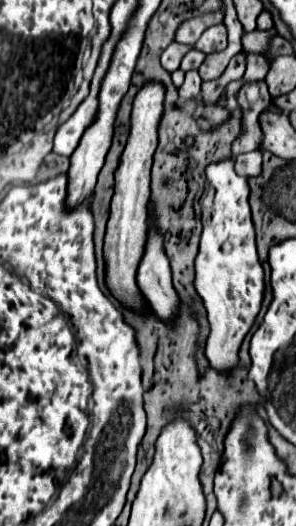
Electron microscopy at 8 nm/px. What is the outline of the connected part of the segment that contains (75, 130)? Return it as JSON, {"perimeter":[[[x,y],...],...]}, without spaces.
{"perimeter":[[[116,34],[110,36],[104,44],[104,56],[102,60],[98,62],[98,68],[96,68],[96,78],[92,80],[90,84],[90,94],[88,94],[88,100],[84,100],[84,104],[80,104],[80,108],[58,128],[56,136],[54,136],[54,152],[56,154],[62,154],[62,156],[72,156],[72,152],[76,150],[78,146],[78,140],[82,138],[84,130],[92,124],[94,120],[94,114],[96,114],[96,108],[98,108],[98,84],[102,80],[102,74],[106,72],[108,68],[108,58],[110,58],[110,48],[114,48],[114,42],[116,42]]]}

